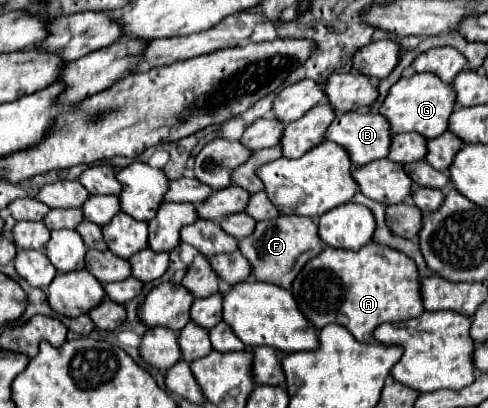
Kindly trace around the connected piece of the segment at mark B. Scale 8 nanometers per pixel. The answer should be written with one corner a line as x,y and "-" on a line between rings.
348,112
336,116
326,132
326,140
342,144
350,152
352,162
364,166
388,156
392,130
388,130
388,122
384,122
382,114

